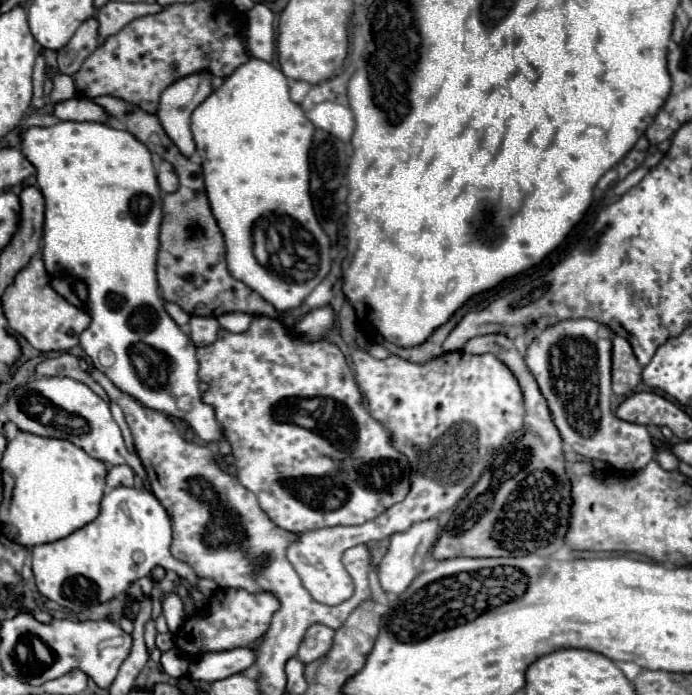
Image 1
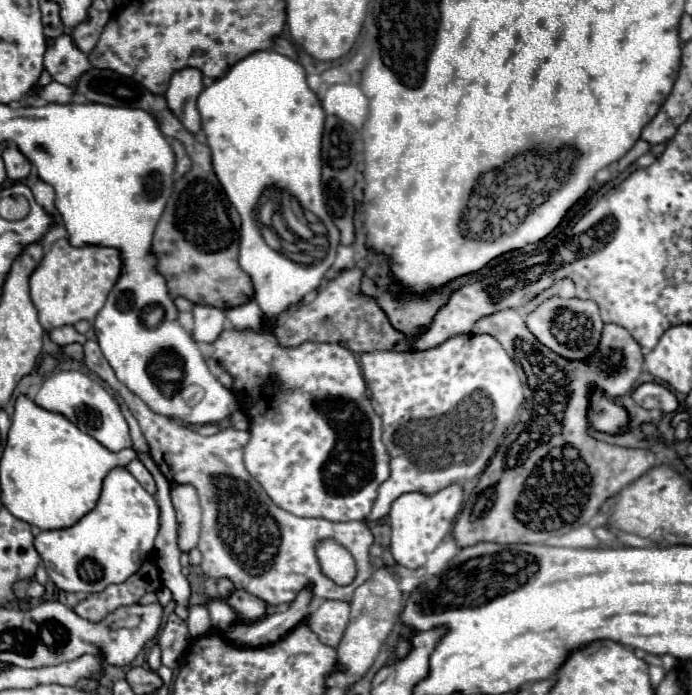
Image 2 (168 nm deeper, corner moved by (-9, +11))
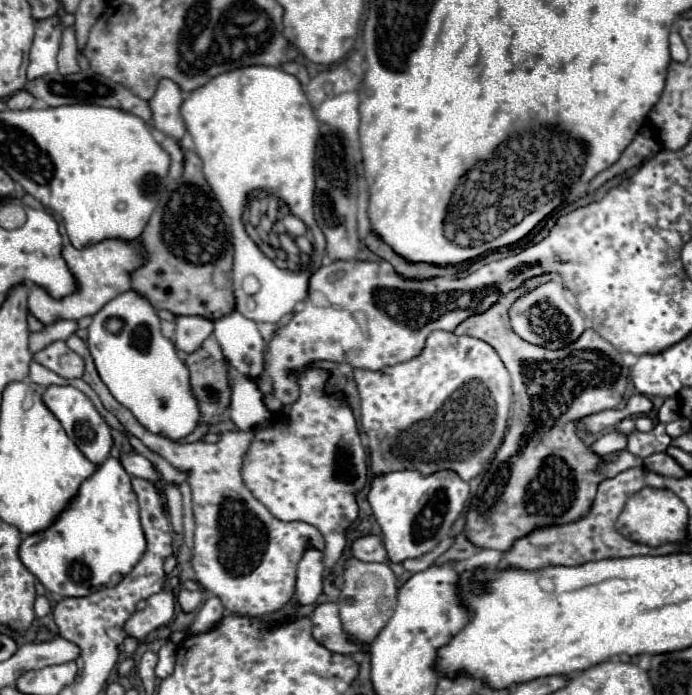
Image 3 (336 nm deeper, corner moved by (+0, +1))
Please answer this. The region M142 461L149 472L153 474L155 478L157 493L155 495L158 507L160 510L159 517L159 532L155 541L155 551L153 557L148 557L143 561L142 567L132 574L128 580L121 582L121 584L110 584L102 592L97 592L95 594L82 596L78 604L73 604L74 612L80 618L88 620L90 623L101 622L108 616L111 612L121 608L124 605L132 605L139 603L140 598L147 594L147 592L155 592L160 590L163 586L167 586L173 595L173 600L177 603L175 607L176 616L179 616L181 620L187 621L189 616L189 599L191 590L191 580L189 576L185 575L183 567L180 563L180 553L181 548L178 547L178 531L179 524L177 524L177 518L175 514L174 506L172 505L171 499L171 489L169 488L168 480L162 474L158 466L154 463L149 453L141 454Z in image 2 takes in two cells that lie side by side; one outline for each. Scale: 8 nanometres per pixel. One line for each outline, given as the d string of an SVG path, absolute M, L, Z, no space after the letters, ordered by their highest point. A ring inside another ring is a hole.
M149 453L141 454L141 458L146 468L148 468L149 472L153 474L153 478L155 478L157 486L155 497L160 510L159 532L155 541L153 557L159 567L159 571L161 571L163 586L167 586L172 591L173 600L177 603L177 606L175 607L176 616L179 616L181 620L187 621L189 616L189 599L191 597L190 590L192 584L190 583L191 580L189 576L185 575L180 563L181 548L178 547L177 543L179 524L177 524L175 509L172 505L171 489L169 488L168 480L166 480L166 477L162 474L160 469L158 469L158 466L156 466L154 460L149 456Z
M148 557L142 567L121 584L110 584L102 592L82 596L78 604L73 604L74 612L80 618L90 623L101 622L111 612L124 605L139 603L140 598L147 592L160 590L163 585L161 571L154 559Z

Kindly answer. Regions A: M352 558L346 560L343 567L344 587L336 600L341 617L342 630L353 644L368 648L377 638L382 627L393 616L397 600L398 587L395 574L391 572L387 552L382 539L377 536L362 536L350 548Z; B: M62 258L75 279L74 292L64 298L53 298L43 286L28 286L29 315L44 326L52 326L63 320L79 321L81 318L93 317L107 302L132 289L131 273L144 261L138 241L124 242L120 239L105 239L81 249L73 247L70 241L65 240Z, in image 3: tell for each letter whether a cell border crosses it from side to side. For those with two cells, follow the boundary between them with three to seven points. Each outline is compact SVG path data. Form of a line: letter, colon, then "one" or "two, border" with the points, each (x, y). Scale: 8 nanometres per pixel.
A: two, border (353, 557), (355, 556), (363, 561), (387, 563)
B: one

